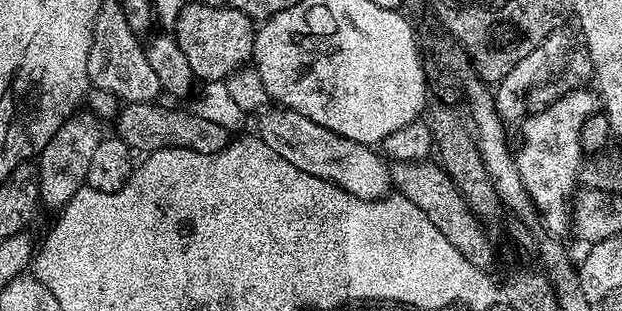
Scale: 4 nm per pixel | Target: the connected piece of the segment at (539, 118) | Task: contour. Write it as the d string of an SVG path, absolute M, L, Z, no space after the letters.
M594 89L568 91L557 97L559 99L543 111L527 114L521 120L522 148L517 148L516 158L524 189L528 189L528 197L532 197L543 228L555 237L562 237L572 227L572 200L580 187L580 168L584 163L580 125L584 125L590 115L599 114L603 105Z

